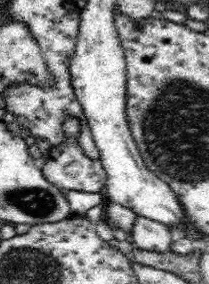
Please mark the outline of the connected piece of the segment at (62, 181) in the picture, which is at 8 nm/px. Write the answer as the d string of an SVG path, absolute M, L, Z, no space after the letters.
M72 115L62 119L62 134L64 139L58 144L52 144L46 147L42 159L39 162L40 169L44 178L52 183L59 190L82 191L84 193L99 193L106 185L107 173L103 169L102 160L90 159L79 144L79 133L81 130L81 121Z

